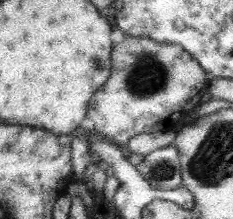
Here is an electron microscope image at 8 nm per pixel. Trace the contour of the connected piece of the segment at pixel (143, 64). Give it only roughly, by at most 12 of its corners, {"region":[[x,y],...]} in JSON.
{"region":[[151,37],[115,44],[88,118],[127,144],[197,109],[204,66]]}

